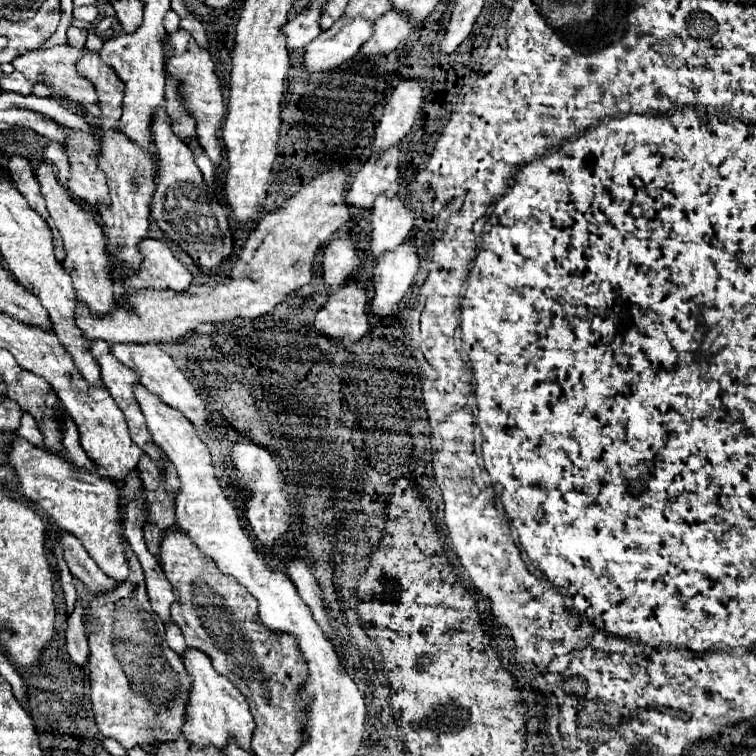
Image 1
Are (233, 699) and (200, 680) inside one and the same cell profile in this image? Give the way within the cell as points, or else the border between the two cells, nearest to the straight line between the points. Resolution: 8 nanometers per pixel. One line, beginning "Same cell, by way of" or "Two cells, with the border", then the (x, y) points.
Same cell, by way of (210, 699)

